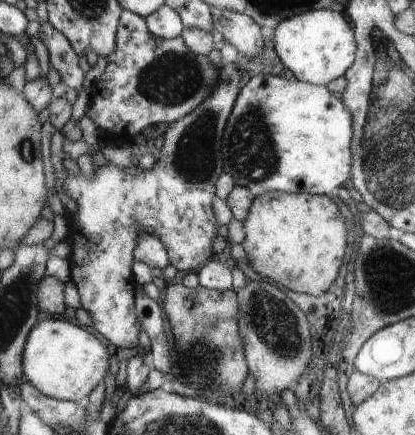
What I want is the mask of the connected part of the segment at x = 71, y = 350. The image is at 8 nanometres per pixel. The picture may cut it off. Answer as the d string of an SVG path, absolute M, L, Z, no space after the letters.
M47 318L29 332L21 354L25 382L45 396L85 404L91 390L103 382L109 370L109 350L93 332L61 318Z

